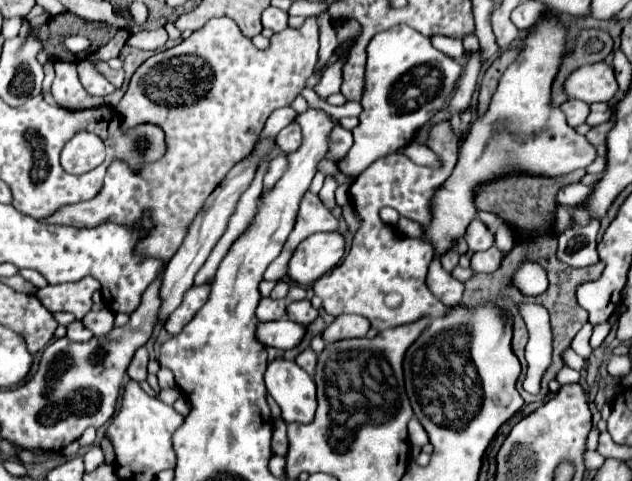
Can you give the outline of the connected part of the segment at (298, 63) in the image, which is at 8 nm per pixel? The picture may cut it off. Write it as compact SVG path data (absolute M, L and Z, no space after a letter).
M315 16L307 17L299 29L283 29L271 37L271 45L265 51L257 51L251 39L243 37L239 27L227 19L211 19L189 39L181 41L163 53L149 57L131 77L127 93L121 99L123 127L135 127L139 123L155 123L163 127L167 135L167 153L157 163L147 165L141 173L129 171L123 161L115 161L105 175L105 187L91 201L59 207L55 215L41 219L45 225L71 225L71 227L95 227L101 223L119 223L135 227L143 221L145 213L151 213L151 231L139 239L135 253L141 257L153 257L169 261L179 249L191 219L201 209L209 193L223 181L227 171L239 163L257 139L267 117L279 109L291 105L291 101L303 89L307 77L313 75L313 67L319 59L319 29Z

